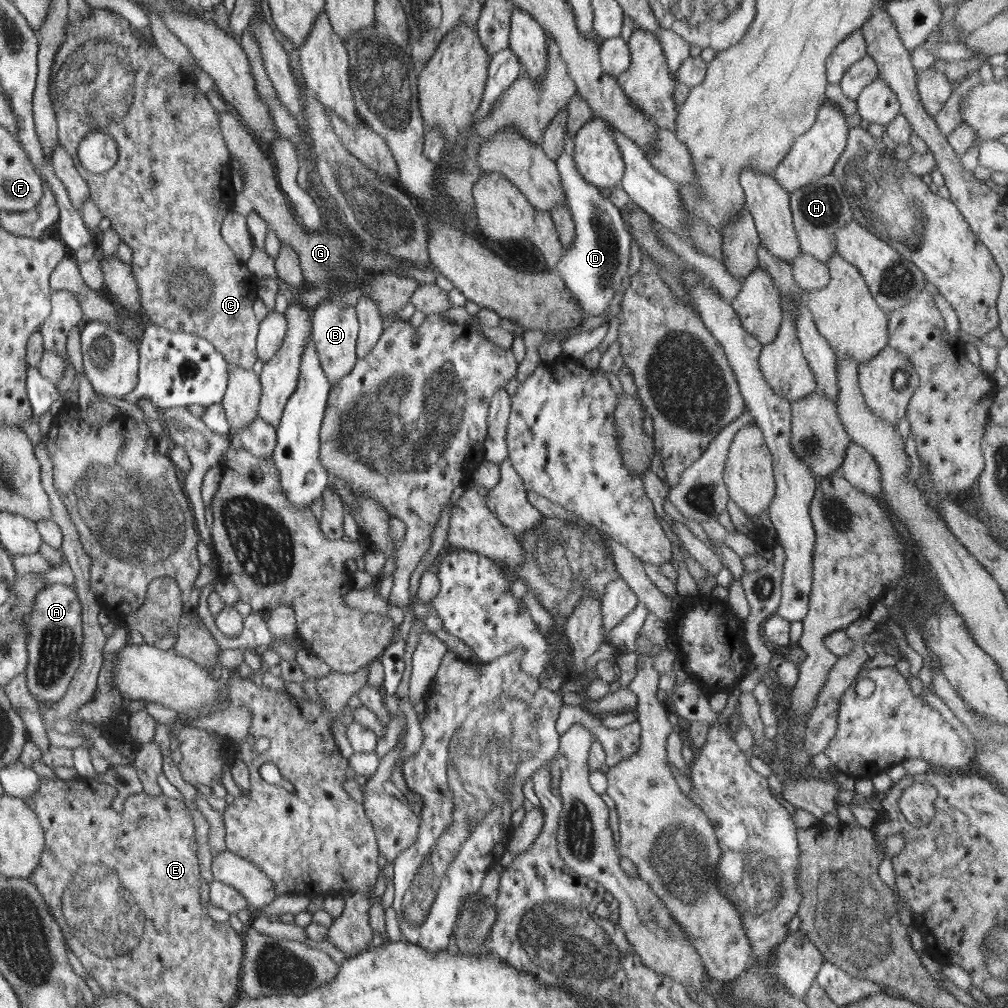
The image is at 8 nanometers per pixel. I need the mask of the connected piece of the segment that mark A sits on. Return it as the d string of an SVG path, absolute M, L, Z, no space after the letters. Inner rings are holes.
M64 584L48 585L34 597L33 609L27 618L28 664L25 674L28 690L36 700L58 702L78 670L83 619L80 601L74 590Z

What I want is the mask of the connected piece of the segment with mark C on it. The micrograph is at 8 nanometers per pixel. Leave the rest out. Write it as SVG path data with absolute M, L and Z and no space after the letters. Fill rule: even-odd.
M91 8L91 13L90 13L90 15L89 15L89 16L88 16L88 17L84 17L84 16L81 16L81 15L79 15L79 14L77 14L77 13L76 13L76 14L73 14L73 17L72 17L72 16L71 16L71 15L70 15L70 20L69 20L69 23L68 23L68 24L67 24L67 27L66 27L66 40L64 40L64 42L63 42L63 43L62 43L62 44L61 44L61 45L60 45L60 48L59 48L59 49L58 49L58 52L56 52L56 56L55 56L55 57L54 57L54 64L53 64L53 67L52 67L52 74L51 74L51 79L50 79L50 84L49 84L49 87L50 87L50 92L49 92L49 95L50 95L50 96L52 96L52 97L53 97L53 98L54 98L54 88L56 88L56 77L55 77L55 76L56 76L56 74L58 74L58 72L60 72L60 68L62 68L62 62L64 62L64 60L66 60L66 58L68 58L68 56L70 56L70 54L72 54L72 52L74 52L74 50L76 50L76 48L78 48L78 46L80 46L80 44L84 44L84 42L86 42L86 40L90 40L90 38L96 38L96 36L106 36L106 38L116 38L116 42L118 42L118 44L126 44L126 50L128 50L128 52L130 52L130 56L132 56L132 60L130 60L130 62L132 62L132 66L134 66L134 70L136 70L136 74L138 74L138 78L136 78L136 80L138 80L138 82L140 82L140 84L136 84L136 92L134 92L134 100L132 100L132 106L130 106L130 112L128 112L128 114L126 114L126 116L124 116L124 118L122 118L122 134L124 134L124 130L126 130L126 134L124 134L124 136L122 136L122 138L124 138L124 140L122 140L122 156L120 156L120 158L118 158L118 160L117 160L117 161L116 161L116 162L115 162L115 165L114 165L114 166L113 166L113 167L112 167L112 168L111 168L111 169L110 169L110 170L107 170L107 171L106 171L106 172L105 172L105 173L102 173L102 174L100 174L100 175L98 175L98 174L96 174L96 173L93 173L93 172L90 172L90 171L89 171L89 170L88 170L88 169L87 169L87 168L84 168L84 167L83 167L83 166L82 166L82 163L81 163L81 160L80 160L80 159L79 159L79 144L80 144L80 143L81 143L81 142L82 142L82 139L83 139L83 138L84 138L84 137L85 137L85 136L86 136L86 135L87 135L87 128L86 128L86 126L84 126L84 123L83 123L83 121L82 121L82 120L80 120L80 117L79 117L79 116L78 116L78 114L74 114L74 112L70 112L70 110L68 110L68 109L64 109L64 108L62 108L62 106L60 106L60 102L58 102L58 100L54 100L54 101L53 101L53 104L54 104L54 111L55 111L55 115L56 115L56 122L57 122L57 133L58 133L58 138L59 138L59 143L60 143L60 144L61 144L61 145L62 145L62 146L63 146L63 149L64 149L64 150L65 150L65 151L66 151L66 152L68 152L68 154L69 154L69 155L70 155L70 156L71 156L71 157L72 157L72 158L73 158L73 163L74 163L74 166L75 166L75 167L76 167L76 170L77 170L77 171L78 171L78 172L79 172L79 173L80 173L80 174L81 174L81 177L82 177L82 178L83 178L83 179L84 179L84 180L85 180L85 181L86 181L86 182L87 182L87 185L88 185L88 188L89 188L89 194L90 194L90 197L91 197L91 198L92 198L92 200L93 200L93 201L94 201L94 204L96 204L96 206L97 206L97 207L98 207L98 208L99 208L99 209L100 209L100 212L101 212L101 213L102 213L102 214L103 214L103 216L104 216L104 217L106 217L106 218L109 218L109 219L110 219L110 222L111 222L111 227L112 227L112 228L113 228L113 229L114 229L114 230L116 230L116 232L117 232L117 233L118 233L118 234L119 234L119 236L120 236L120 239L121 239L121 240L122 240L122 241L124 241L124 242L125 242L125 243L126 243L126 244L128 244L128 246L130 246L130 248L132 248L132 250L133 250L133 256L134 256L134 258L135 258L135 261L134 261L134 263L133 263L133 265L132 265L132 268L131 268L131 269L132 269L132 272L133 272L133 275L134 275L134 278L135 278L135 279L136 279L136 282L138 282L138 284L137 284L137 285L138 285L138 288L140 288L140 289L141 289L141 290L140 290L140 292L139 292L139 293L140 293L140 296L141 296L141 298L142 298L142 306L144 306L144 312L145 312L145 314L146 314L146 315L147 315L147 317L148 317L148 318L149 318L149 322L150 322L150 323L152 323L152 324L154 324L154 325L157 325L157 326L162 326L162 327L165 327L165 328L166 328L166 329L172 329L172 330L176 330L176 332L188 332L188 333L194 333L194 334L196 334L196 335L197 335L197 336L198 336L198 337L201 337L201 338L204 338L204 339L207 339L207 340L208 340L208 341L210 341L210 342L211 342L211 344L212 344L212 345L214 345L214 346L215 346L215 348L216 348L216 349L218 349L218 350L219 350L219 352L220 352L220 353L222 353L222 354L223 354L223 357L226 357L226 358L227 358L227 359L228 359L228 364L232 364L232 366L233 366L233 367L236 367L236 366L238 366L238 368L244 368L244 370L252 370L252 366L254 366L254 362L256 362L256 334L258 334L258 324L260 324L260 322L258 322L258 320L256 320L256 316L254 316L254 312L252 312L252 304L254 304L254 300L256 300L256 290L254 290L254 288L256 288L256 286L254 286L254 282L256 282L256 280L244 280L244 278L252 278L252 274L250 274L250 272L248 272L248 270L246 270L246 266L242 266L242 264L240 264L240 262L238 262L238 258L236 258L236 256L234 256L234 253L235 253L235 251L234 251L234 250L230 250L230 247L231 247L231 245L229 245L229 244L228 244L228 243L227 243L227 241L226 241L226 240L224 240L224 236L223 236L223 235L222 235L222 226L223 226L223 223L224 223L224 220L225 220L225 216L227 216L227 215L228 215L228 210L220 210L220 206L218 206L218 204L220 204L220 194L214 194L214 190L216 190L216 192L224 192L224 188L216 188L216 186L226 186L226 180L228 180L228 192L230 192L230 164L228 164L228 162L230 162L230 154L228 154L228 149L229 149L229 148L228 148L228 147L227 147L227 144L224 144L224 139L225 139L225 138L224 138L224 136L223 136L223 132L222 132L222 131L221 131L221 118L218 118L218 112L216 112L216 110L214 110L214 106L212 106L212 104L210 104L210 102L208 102L208 100L206 100L206 94L202 94L202 92L200 92L200 90L198 90L198 85L197 85L197 84L190 84L190 82L192 82L192 80L190 80L190 78L188 78L188 76L186 76L186 74L184 74L184 72L182 72L182 70L180 70L180 68L178 68L178 65L175 65L175 64L174 64L174 62L170 62L170 66L168 66L168 60L166 60L166 57L165 57L165 56L164 56L164 55L163 55L163 54L162 54L162 53L161 53L161 52L160 52L160 51L159 51L159 48L158 48L158 47L157 47L157 44L156 44L156 43L155 43L155 40L154 40L154 41L152 41L152 42L151 42L151 45L149 45L149 44L148 44L148 43L143 43L143 42L142 42L142 41L141 41L141 40L140 40L140 39L139 39L139 38L138 38L138 37L137 37L137 36L136 36L136 35L135 35L135 32L134 32L134 31L133 31L133 28L132 28L132 27L131 27L131 25L130 25L130 23L129 23L129 22L128 22L128 20L127 20L127 19L124 19L124 18L123 18L123 17L122 17L122 16L121 16L121 15L119 15L119 14L118 14L118 13L115 13L115 12L114 12L114 11L111 11L111 10L110 10L110 9L93 9L93 8ZM152 50L154 50L154 52L156 52L156 54L158 54L158 56L160 56L160 66L152 66L152 70L142 70L142 68L146 68L146 66L136 66L136 64L138 64L138 62L140 62L140 58L136 58L136 56L138 56L138 54L140 54L140 52L152 52Z

